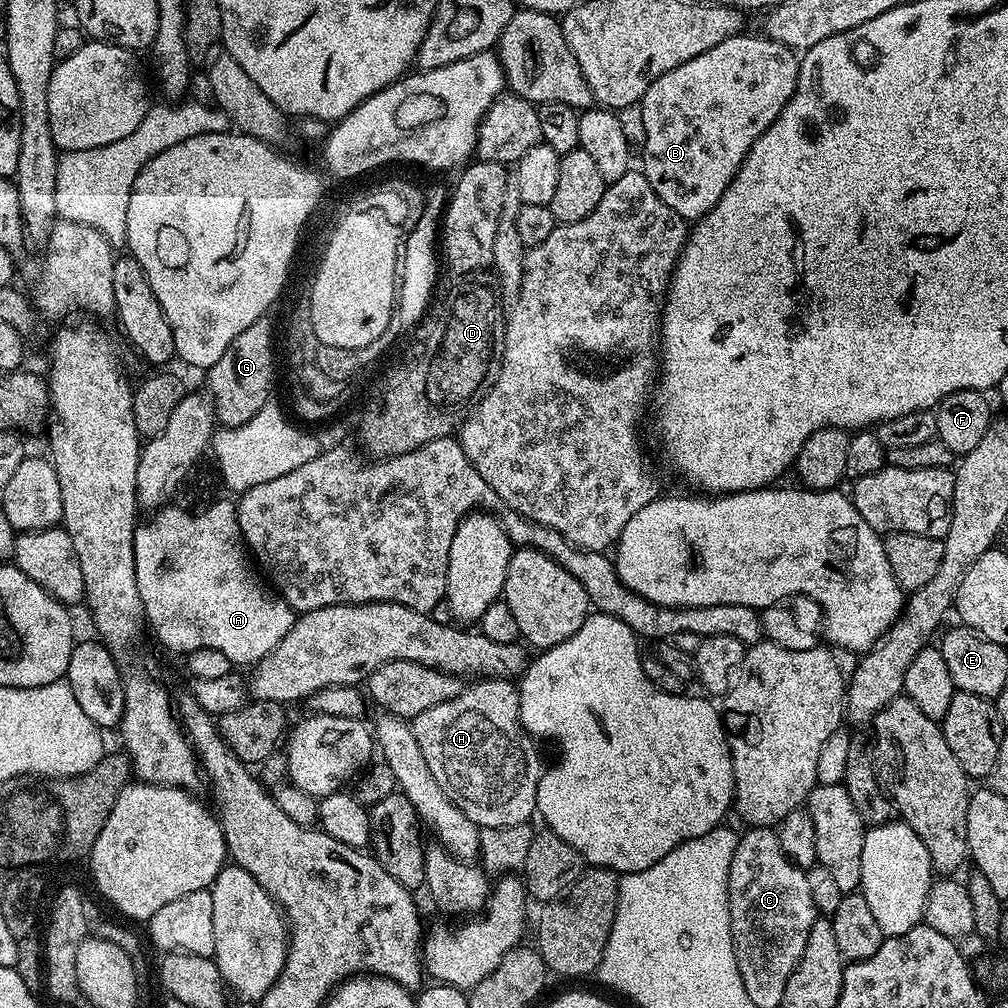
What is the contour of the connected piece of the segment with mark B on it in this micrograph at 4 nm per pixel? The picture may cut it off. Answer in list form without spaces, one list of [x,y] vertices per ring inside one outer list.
[[[741,34],[726,38],[726,42],[718,42],[718,46],[714,46],[714,50],[706,50],[706,54],[698,54],[698,58],[690,58],[690,62],[682,62],[682,66],[674,66],[674,70],[659,76],[646,90],[644,97],[640,99],[642,122],[646,126],[646,142],[642,146],[644,177],[648,179],[650,186],[654,186],[654,194],[658,194],[658,198],[662,198],[662,202],[666,202],[666,206],[670,206],[670,210],[677,212],[686,222],[701,220],[710,210],[714,210],[714,206],[722,198],[722,194],[726,194],[730,182],[738,174],[746,154],[752,149],[756,139],[780,117],[780,112],[786,106],[786,102],[790,102],[790,98],[795,94],[798,86],[800,62],[797,53],[791,48],[768,39],[763,34],[748,35]]]

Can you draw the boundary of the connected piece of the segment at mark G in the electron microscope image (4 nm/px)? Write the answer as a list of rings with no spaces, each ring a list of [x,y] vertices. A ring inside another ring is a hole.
[[[265,318],[254,322],[254,326],[246,326],[234,342],[214,362],[214,366],[207,369],[208,376],[207,395],[210,397],[213,408],[216,409],[216,419],[225,428],[237,428],[258,410],[262,410],[264,405],[273,399],[272,379],[276,376],[276,360],[272,357],[272,324],[271,319]]]

